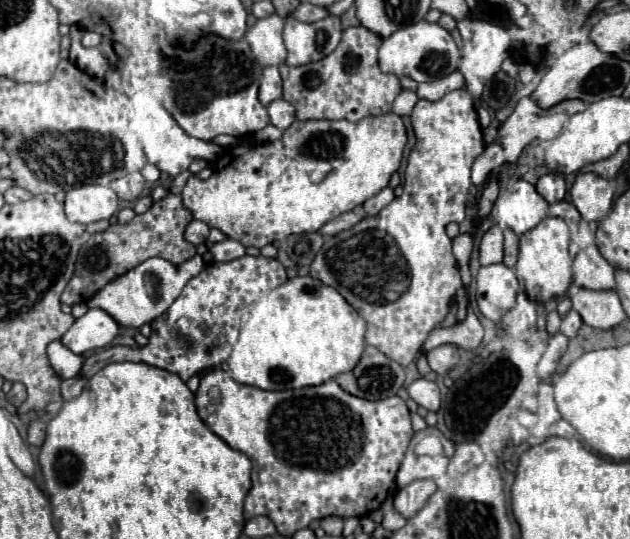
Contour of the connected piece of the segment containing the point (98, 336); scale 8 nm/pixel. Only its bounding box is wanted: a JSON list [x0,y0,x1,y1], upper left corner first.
[60,309,118,355]

